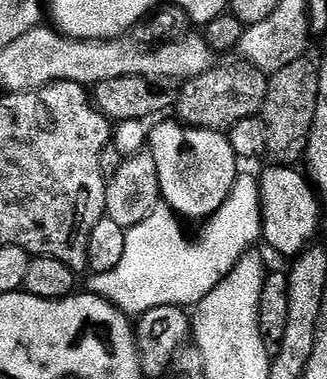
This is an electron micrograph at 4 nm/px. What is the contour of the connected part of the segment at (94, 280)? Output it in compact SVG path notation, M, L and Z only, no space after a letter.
M240 172L225 203L202 222L199 237L187 237L182 224L179 214L174 213L170 205L160 203L141 223L127 230L121 263L117 263L113 271L88 276L86 288L112 301L128 315L142 315L153 307L198 305L225 275L229 275L241 255L260 244L262 199L256 174Z

